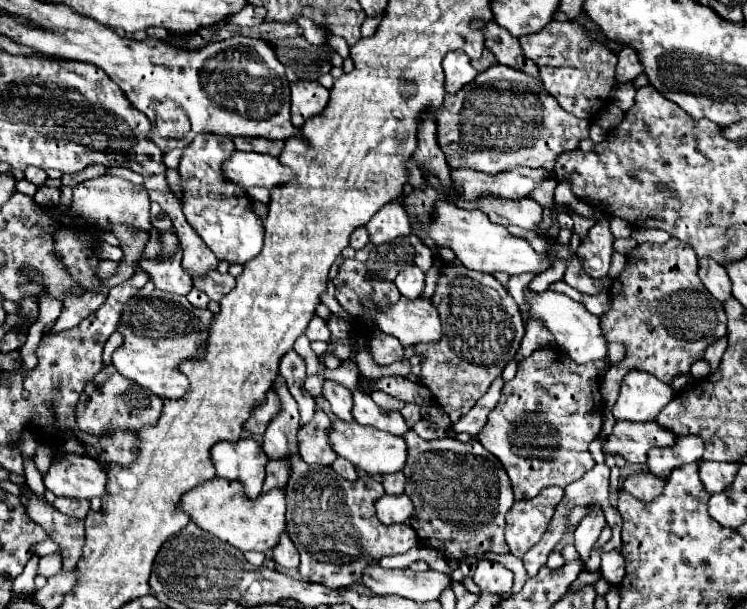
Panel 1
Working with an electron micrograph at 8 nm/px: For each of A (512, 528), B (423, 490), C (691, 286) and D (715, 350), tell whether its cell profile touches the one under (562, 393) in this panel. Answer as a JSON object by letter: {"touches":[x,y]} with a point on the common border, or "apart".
{"A":{"touches":[539,492]},"B":{"touches":[499,462]},"C":{"touches":[600,393]},"D":"apart"}

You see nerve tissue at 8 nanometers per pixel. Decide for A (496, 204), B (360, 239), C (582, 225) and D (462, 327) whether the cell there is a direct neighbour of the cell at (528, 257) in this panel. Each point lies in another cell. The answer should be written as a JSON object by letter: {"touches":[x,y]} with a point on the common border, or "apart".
{"A":{"touches":[479,210]},"B":"apart","C":"apart","D":{"touches":[472,269]}}

